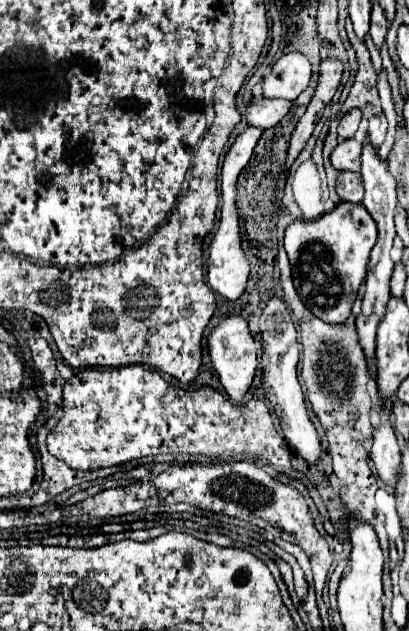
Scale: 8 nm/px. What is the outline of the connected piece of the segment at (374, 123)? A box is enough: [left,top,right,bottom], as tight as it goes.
[367,115,387,149]

